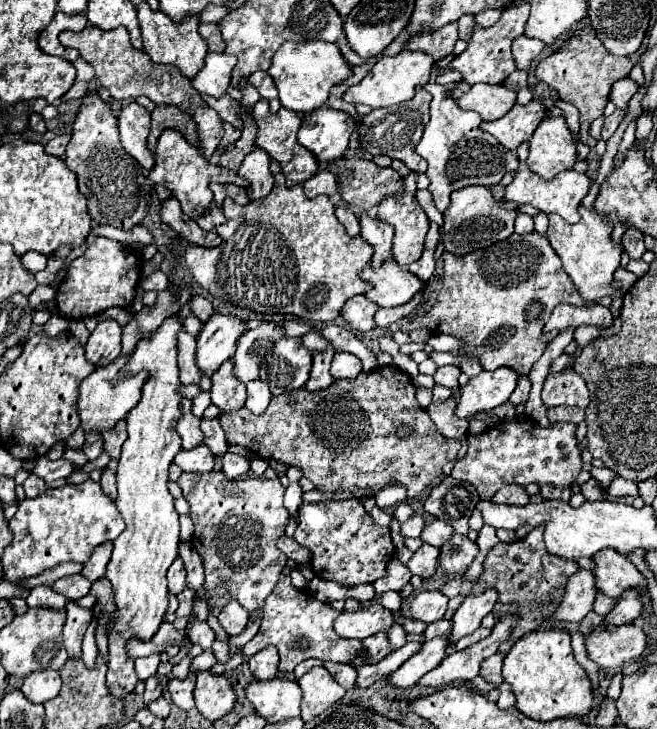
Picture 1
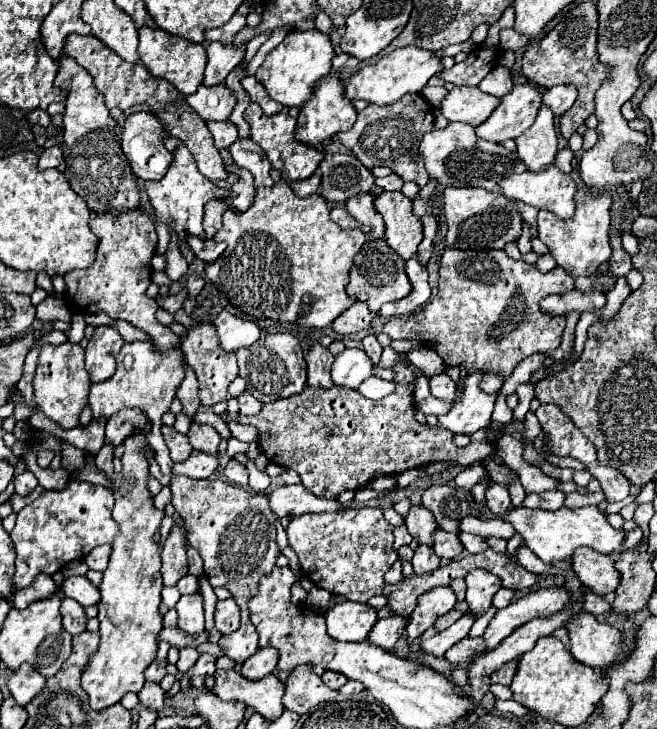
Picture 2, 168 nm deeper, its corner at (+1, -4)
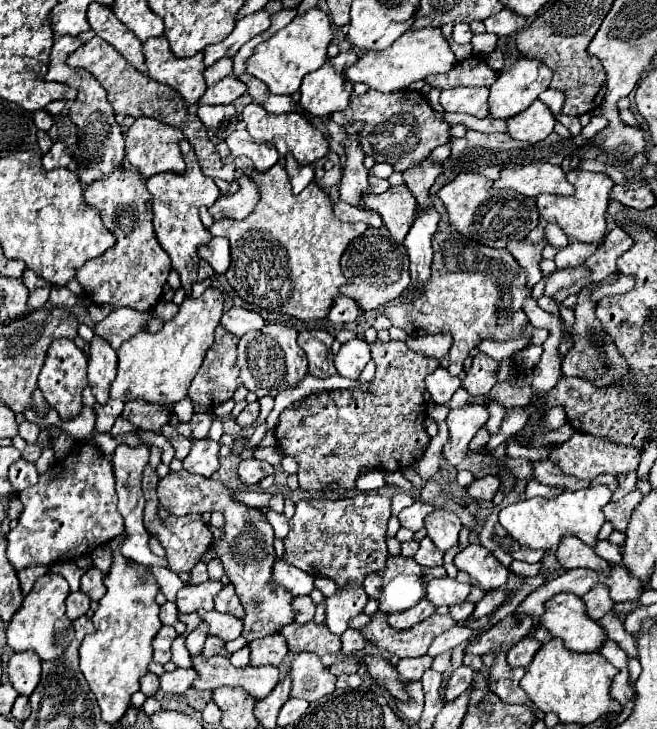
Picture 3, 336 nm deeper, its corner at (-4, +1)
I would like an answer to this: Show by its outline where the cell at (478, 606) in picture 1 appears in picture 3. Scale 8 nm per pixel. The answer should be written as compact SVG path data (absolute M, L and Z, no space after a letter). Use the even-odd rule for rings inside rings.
M469 545L455 555L455 565L467 571L483 591L505 587L511 571L503 567L483 545Z

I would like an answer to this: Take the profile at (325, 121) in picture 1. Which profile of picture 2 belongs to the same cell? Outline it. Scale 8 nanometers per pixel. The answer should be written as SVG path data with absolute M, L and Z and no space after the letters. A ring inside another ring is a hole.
M330 72L316 82L316 88L308 102L300 108L298 124L296 124L296 138L310 146L322 146L326 138L332 138L340 130L348 130L356 122L356 108L344 96L344 82L338 72Z

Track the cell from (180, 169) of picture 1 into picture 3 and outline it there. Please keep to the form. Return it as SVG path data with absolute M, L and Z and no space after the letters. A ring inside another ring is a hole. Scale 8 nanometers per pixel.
M187 139L181 141L181 149L183 149L183 159L187 161L185 173L159 173L155 177L149 177L147 189L153 197L151 211L153 211L155 235L161 243L161 247L169 253L171 267L179 273L181 285L187 289L187 295L189 295L191 285L197 281L197 265L199 265L197 247L203 243L209 243L213 239L213 235L203 227L203 223L197 215L197 209L201 205L215 205L221 191L211 177L205 177L201 173L195 151L191 149L191 143Z

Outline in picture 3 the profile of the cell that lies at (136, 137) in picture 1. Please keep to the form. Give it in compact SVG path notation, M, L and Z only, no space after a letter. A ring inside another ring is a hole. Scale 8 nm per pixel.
M137 117L135 123L129 127L125 135L125 149L127 149L127 161L145 177L165 173L165 171L185 171L185 161L181 155L179 141L183 139L183 133L155 117Z

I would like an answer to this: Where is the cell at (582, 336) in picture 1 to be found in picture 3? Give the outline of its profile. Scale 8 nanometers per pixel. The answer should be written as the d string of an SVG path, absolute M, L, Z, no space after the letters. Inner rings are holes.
M583 169L569 171L567 173L567 179L575 185L575 195L573 197L539 195L535 199L537 201L539 215L547 223L559 225L563 229L563 233L571 241L601 245L603 243L603 237L605 237L605 229L607 229L605 213L607 213L607 205L609 205L609 195L611 195L611 189L615 187L613 179L609 175L605 175L605 173L591 173L591 171L583 171Z

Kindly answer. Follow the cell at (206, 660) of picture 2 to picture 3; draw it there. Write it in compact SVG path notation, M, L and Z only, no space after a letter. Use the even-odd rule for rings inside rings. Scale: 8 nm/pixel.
M207 637L205 649L203 649L203 657L215 657L215 655L227 655L229 657L229 651L225 649L225 643L221 639Z

